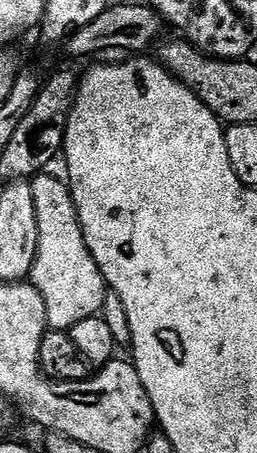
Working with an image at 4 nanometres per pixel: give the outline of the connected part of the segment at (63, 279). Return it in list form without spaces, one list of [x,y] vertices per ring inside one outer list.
[[[44,171],[31,178],[30,184],[34,191],[34,211],[38,219],[38,251],[34,259],[30,284],[42,295],[42,303],[46,303],[47,328],[55,332],[67,332],[74,327],[74,323],[82,323],[82,319],[97,316],[104,307],[104,300],[110,291],[104,283],[104,276],[94,263],[94,255],[84,242],[84,232],[78,219],[78,211],[74,207],[72,192],[67,184],[56,177],[51,177],[51,172]]]

